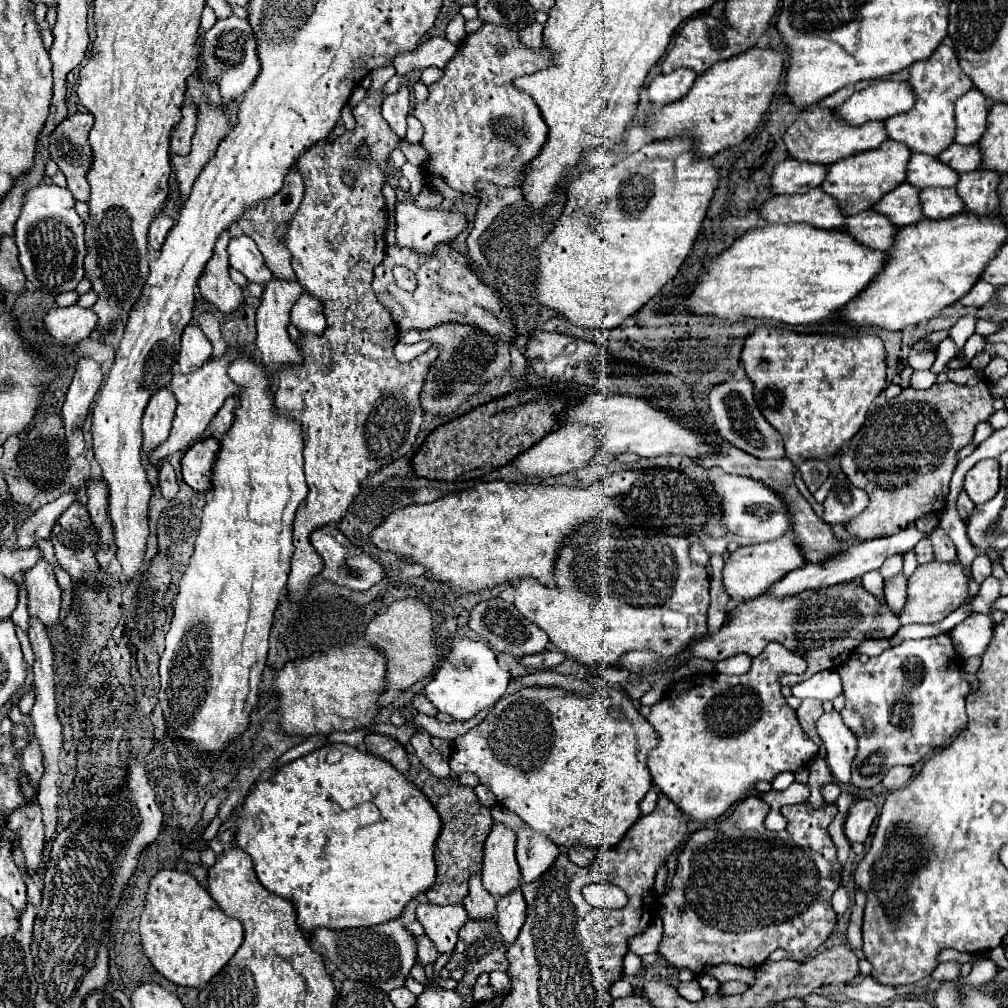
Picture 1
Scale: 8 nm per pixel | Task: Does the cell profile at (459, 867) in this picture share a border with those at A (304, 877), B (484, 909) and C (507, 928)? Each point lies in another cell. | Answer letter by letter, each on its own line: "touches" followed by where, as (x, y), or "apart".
A: touches (439, 830)
B: touches (467, 885)
C: apart

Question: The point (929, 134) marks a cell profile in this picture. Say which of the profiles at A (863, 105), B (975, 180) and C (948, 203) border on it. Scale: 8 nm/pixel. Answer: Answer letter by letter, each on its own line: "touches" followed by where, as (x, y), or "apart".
A: touches (912, 105)
B: apart
C: apart

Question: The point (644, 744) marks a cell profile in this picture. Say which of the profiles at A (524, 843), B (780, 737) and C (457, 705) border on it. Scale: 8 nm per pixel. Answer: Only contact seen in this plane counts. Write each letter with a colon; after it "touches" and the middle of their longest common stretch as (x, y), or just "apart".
A: touches (543, 835)
B: touches (650, 750)
C: touches (498, 700)

